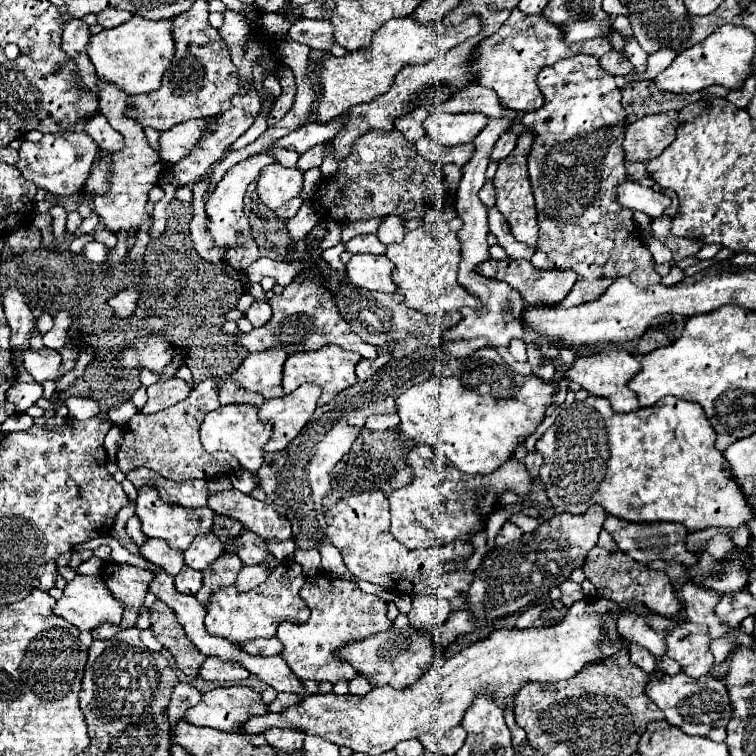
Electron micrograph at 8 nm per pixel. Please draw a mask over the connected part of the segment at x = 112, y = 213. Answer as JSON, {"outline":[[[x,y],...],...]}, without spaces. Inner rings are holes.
{"outline":[[[99,79],[99,89],[101,89],[99,109],[107,117],[109,125],[125,137],[125,147],[123,147],[123,151],[111,155],[111,171],[109,171],[111,173],[111,185],[109,185],[109,191],[105,195],[93,197],[93,211],[103,219],[105,227],[113,233],[117,233],[119,229],[135,229],[137,231],[149,217],[147,211],[145,211],[147,193],[149,193],[151,187],[155,187],[159,183],[159,177],[161,177],[161,171],[163,171],[163,161],[149,147],[145,133],[139,127],[139,123],[135,123],[135,119],[127,119],[123,115],[127,95],[123,95],[123,91],[117,91],[109,83],[103,83],[101,79]]]}

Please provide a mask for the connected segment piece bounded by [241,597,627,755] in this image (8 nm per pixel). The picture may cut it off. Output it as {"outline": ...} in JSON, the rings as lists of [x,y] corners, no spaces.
{"outline":[[[591,597],[591,599],[581,599],[577,603],[571,605],[567,617],[553,625],[553,627],[535,627],[535,629],[495,629],[487,639],[473,643],[471,647],[463,649],[457,657],[445,659],[439,665],[431,665],[411,687],[407,689],[399,689],[395,691],[393,687],[375,687],[365,699],[357,699],[357,697],[349,697],[349,695],[311,695],[305,701],[281,709],[277,713],[267,711],[265,715],[259,717],[251,717],[241,725],[241,733],[251,737],[251,735],[259,735],[265,733],[271,727],[281,727],[281,729],[297,729],[303,731],[307,735],[319,735],[339,747],[349,747],[355,753],[369,753],[369,755],[381,755],[385,751],[391,751],[399,741],[405,739],[419,739],[425,733],[437,733],[443,735],[445,731],[457,727],[467,711],[467,707],[471,707],[475,693],[479,693],[481,689],[491,689],[491,693],[495,693],[497,703],[503,709],[511,709],[513,701],[515,701],[515,693],[525,685],[525,683],[557,683],[563,679],[571,679],[575,677],[585,665],[591,663],[601,663],[609,657],[613,657],[617,653],[617,647],[611,645],[611,639],[605,631],[605,615],[613,615],[617,613],[617,617],[621,615],[621,609],[627,607],[627,603],[615,603],[611,599],[605,597]]]}

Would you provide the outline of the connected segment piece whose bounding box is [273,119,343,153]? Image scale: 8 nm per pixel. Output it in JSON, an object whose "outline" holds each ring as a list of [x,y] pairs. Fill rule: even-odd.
{"outline":[[[335,119],[331,123],[325,123],[325,125],[307,121],[305,125],[295,129],[291,135],[273,143],[273,147],[285,147],[285,149],[291,149],[291,151],[297,151],[297,153],[305,153],[311,147],[333,139],[341,131],[341,127],[343,127],[343,119]]]}

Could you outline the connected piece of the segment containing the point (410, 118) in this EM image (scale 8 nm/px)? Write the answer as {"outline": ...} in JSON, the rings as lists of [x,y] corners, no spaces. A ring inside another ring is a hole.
{"outline":[[[421,107],[417,111],[413,111],[411,115],[405,115],[401,119],[395,121],[395,129],[401,131],[405,135],[407,141],[415,143],[417,139],[421,139],[425,135],[425,129],[423,129],[423,121],[427,119],[427,115],[433,113],[433,107]]]}

